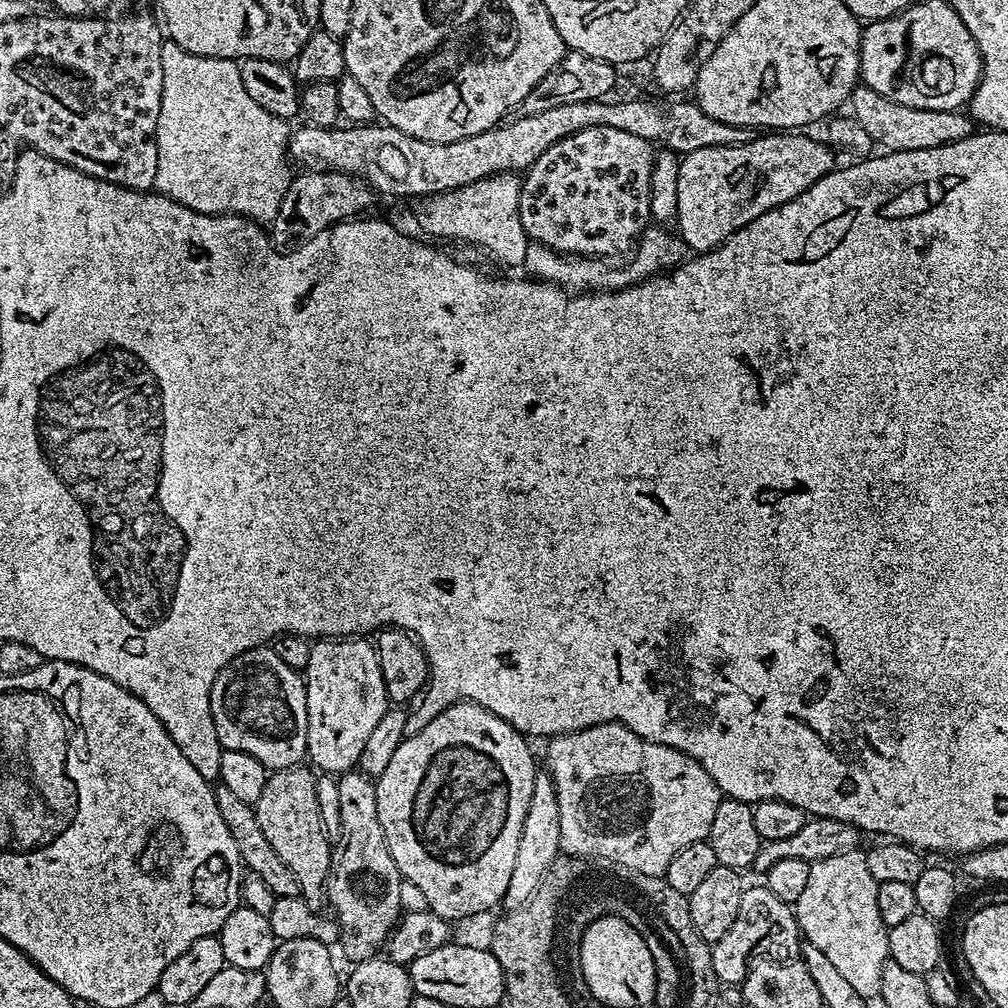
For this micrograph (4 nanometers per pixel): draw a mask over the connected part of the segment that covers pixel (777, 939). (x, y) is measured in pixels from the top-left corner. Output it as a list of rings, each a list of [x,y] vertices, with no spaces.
[[[767,886],[745,887],[738,918],[722,938],[712,944],[714,970],[721,985],[743,985],[750,965],[757,958],[786,960],[795,957],[802,948],[800,922],[796,919],[793,905],[771,892]]]

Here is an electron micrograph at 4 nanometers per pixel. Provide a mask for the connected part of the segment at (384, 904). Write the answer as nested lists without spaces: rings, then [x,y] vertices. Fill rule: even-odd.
[[[349,770],[338,779],[338,798],[342,810],[342,835],[332,857],[327,903],[330,908],[332,904],[336,911],[336,920],[340,923],[340,940],[345,950],[357,962],[375,957],[387,945],[389,936],[400,923],[400,903],[404,900],[405,885],[390,854],[386,834],[378,818],[375,783],[363,772]]]

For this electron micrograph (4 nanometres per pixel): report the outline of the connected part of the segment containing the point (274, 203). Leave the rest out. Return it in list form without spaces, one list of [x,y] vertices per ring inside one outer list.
[[[171,38],[165,39],[162,46],[162,106],[158,110],[158,130],[156,141],[158,142],[158,174],[154,185],[155,191],[164,196],[177,200],[195,212],[210,212],[213,214],[241,214],[253,218],[255,221],[266,220],[272,222],[279,214],[283,199],[286,198],[286,190],[293,182],[294,171],[288,165],[290,161],[290,127],[289,121],[282,116],[270,114],[254,98],[250,96],[250,90],[242,82],[240,65],[235,60],[218,58],[217,56],[199,56],[190,54],[182,46],[178,46]]]

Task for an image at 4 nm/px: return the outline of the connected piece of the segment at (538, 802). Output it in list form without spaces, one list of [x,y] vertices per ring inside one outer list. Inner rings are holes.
[[[548,770],[537,771],[534,780],[534,794],[530,796],[526,822],[522,826],[522,838],[518,840],[518,858],[514,858],[514,871],[510,873],[510,886],[506,886],[506,894],[502,901],[505,909],[517,908],[530,902],[546,870],[550,870],[550,862],[554,862],[554,858],[561,855],[561,834],[558,794],[552,781],[552,773]]]

